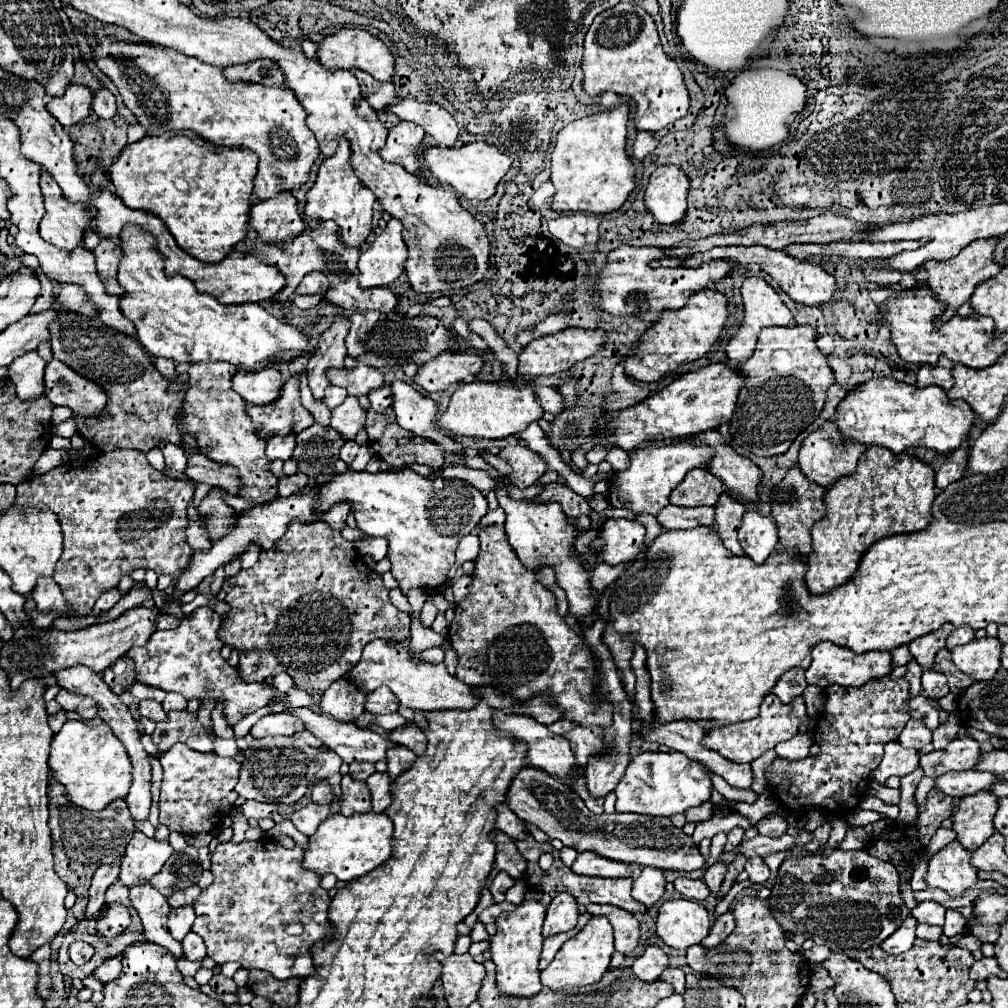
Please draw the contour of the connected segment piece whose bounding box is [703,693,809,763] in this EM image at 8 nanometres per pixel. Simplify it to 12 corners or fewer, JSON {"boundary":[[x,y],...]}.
{"boundary":[[767,693],[759,717],[723,725],[703,745],[753,763],[809,721],[803,695]]}

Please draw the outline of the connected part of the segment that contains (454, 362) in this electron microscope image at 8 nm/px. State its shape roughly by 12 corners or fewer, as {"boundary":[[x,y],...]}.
{"boundary":[[439,353],[419,367],[415,383],[445,391],[473,379],[483,367],[477,353]]}

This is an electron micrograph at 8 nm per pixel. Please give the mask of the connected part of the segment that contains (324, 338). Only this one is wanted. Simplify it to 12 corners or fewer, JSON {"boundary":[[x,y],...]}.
{"boundary":[[337,315],[319,335],[307,365],[309,387],[323,399],[327,369],[343,367],[349,319]]}

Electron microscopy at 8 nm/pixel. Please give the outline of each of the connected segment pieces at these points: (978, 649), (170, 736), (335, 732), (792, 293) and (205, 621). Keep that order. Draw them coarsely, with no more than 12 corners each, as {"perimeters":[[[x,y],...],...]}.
{"perimeters":[[[973,639],[951,651],[959,671],[987,681],[1001,667],[1001,641]],[[187,709],[167,713],[151,735],[165,753],[175,743],[213,753],[217,735]],[[285,707],[345,763],[377,763],[397,743],[307,707]],[[715,247],[713,259],[759,263],[793,301],[821,307],[831,273],[783,251]],[[199,607],[131,649],[139,683],[223,701],[233,727],[265,707],[219,655],[221,617]]]}

